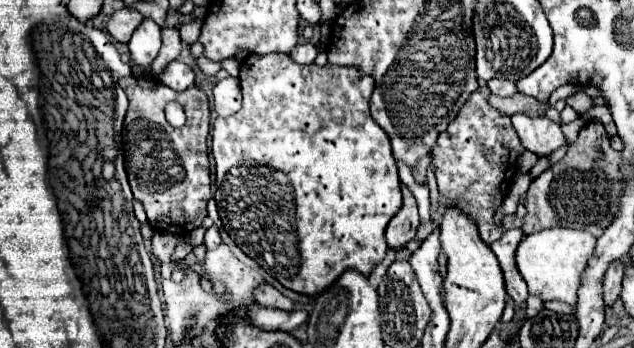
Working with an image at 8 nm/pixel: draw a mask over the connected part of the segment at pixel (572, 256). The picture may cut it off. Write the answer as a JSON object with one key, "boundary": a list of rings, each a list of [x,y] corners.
{"boundary":[[[545,228],[535,234],[523,236],[517,246],[517,268],[527,282],[529,294],[547,300],[559,300],[565,304],[577,304],[577,290],[581,286],[583,272],[595,254],[595,236],[573,228]]]}

